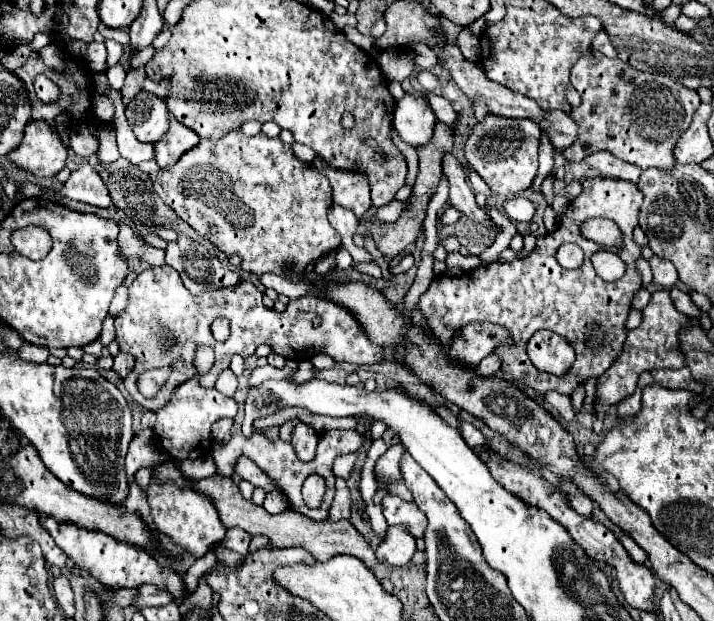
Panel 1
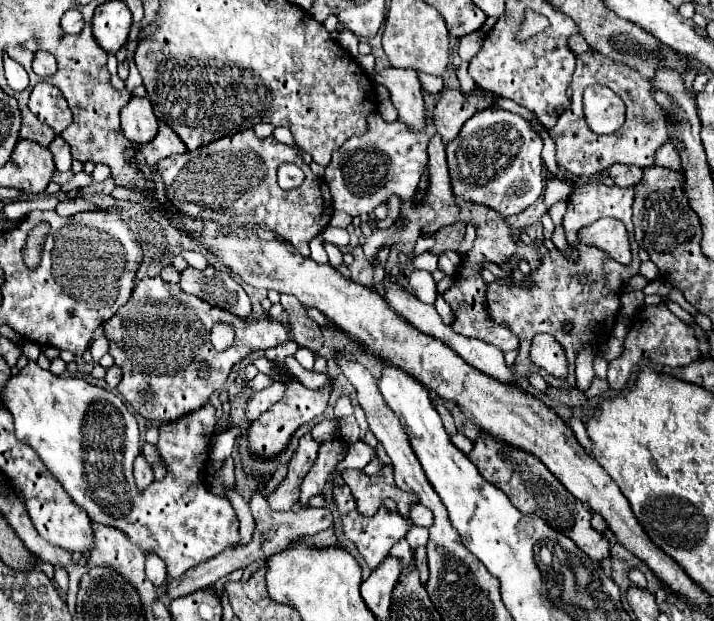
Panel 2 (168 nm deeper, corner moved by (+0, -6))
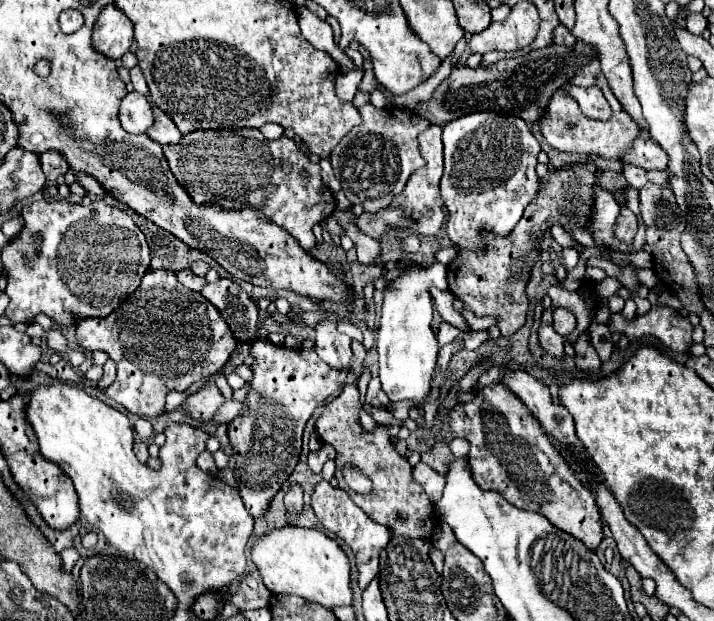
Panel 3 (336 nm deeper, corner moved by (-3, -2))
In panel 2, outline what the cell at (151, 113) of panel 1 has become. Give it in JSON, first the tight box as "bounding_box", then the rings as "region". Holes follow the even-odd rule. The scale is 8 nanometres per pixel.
{"bounding_box":[121,98,157,146],"region":[[[131,98],[121,110],[121,130],[127,140],[141,146],[157,136],[157,118],[147,98]]]}

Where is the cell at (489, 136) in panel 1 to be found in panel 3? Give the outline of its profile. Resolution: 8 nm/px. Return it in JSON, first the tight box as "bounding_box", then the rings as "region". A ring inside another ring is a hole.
{"bounding_box":[440,112,540,250],"region":[[[474,112],[462,118],[456,118],[442,126],[442,142],[444,142],[444,174],[440,180],[440,192],[444,206],[448,210],[446,232],[454,246],[460,250],[486,250],[486,240],[482,230],[492,236],[508,236],[512,228],[522,218],[524,208],[538,194],[538,176],[536,176],[536,156],[540,152],[540,144],[530,132],[530,126],[518,116],[504,116],[496,112]]]}

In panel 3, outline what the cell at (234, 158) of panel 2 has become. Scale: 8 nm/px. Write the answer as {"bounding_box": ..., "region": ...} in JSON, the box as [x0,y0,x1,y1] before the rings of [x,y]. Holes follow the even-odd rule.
{"bounding_box":[164,128,336,250],"region":[[[256,128],[200,130],[182,136],[180,144],[164,146],[164,154],[172,174],[196,204],[216,204],[226,210],[268,208],[268,220],[294,236],[304,250],[310,250],[316,244],[312,226],[324,222],[336,208],[334,194],[330,188],[324,188],[320,180],[320,166],[310,162],[296,142],[286,136],[266,140]],[[282,160],[292,162],[290,174],[282,170]],[[302,172],[308,176],[302,176]]]}

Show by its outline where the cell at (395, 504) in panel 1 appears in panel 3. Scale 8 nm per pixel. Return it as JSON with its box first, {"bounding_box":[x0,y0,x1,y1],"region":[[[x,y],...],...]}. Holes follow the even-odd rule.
{"bounding_box":[312,482,390,590],"region":[[[320,482],[314,492],[312,492],[312,508],[316,518],[320,520],[320,524],[328,530],[334,532],[338,538],[342,538],[354,552],[356,556],[356,566],[358,566],[358,586],[360,590],[366,590],[366,586],[370,584],[370,580],[378,574],[378,554],[384,548],[384,544],[388,544],[390,540],[390,532],[386,526],[376,524],[374,520],[370,520],[370,516],[366,512],[362,512],[352,500],[350,496],[340,490],[340,488],[332,488],[328,482]]]}

